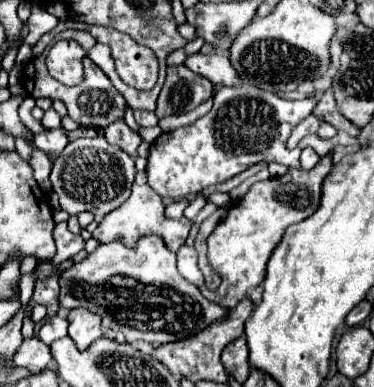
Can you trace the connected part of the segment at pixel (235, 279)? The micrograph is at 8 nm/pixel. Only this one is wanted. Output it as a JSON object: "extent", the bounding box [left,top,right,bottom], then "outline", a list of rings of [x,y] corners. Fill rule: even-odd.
{"extent":[201,151,333,309],"outline":[[[333,151],[323,155],[319,163],[309,171],[289,169],[283,177],[255,183],[245,197],[229,207],[227,217],[215,227],[215,231],[207,239],[209,263],[221,277],[221,285],[215,291],[209,291],[205,283],[201,285],[201,293],[207,299],[213,299],[221,307],[233,309],[243,297],[247,297],[249,289],[263,283],[267,261],[273,255],[275,247],[281,243],[287,227],[307,219],[317,211],[321,201],[321,187],[325,177],[331,173],[331,167]]]}

